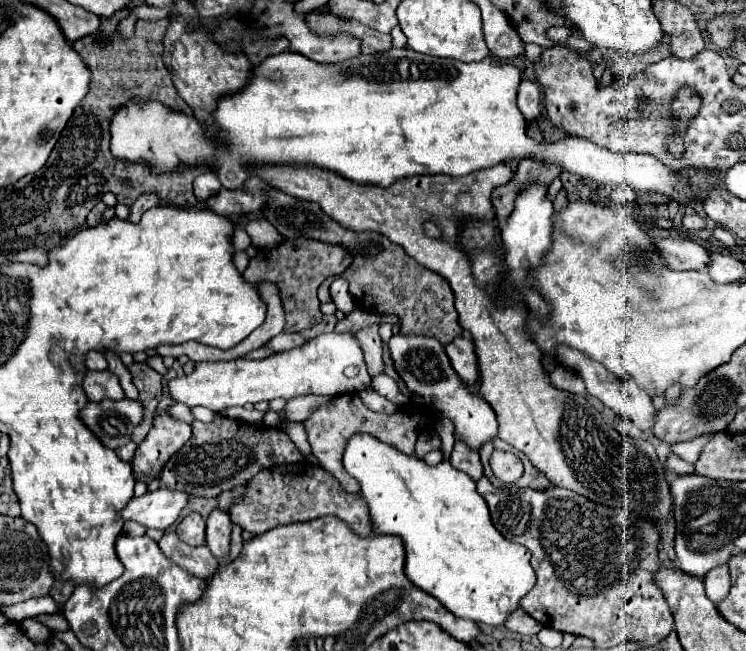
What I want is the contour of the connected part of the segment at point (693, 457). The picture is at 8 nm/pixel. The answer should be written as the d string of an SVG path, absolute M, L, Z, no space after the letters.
M701 435L701 437L695 437L695 439L691 439L691 441L675 443L675 445L671 445L671 451L673 451L677 457L681 457L683 461L687 461L687 463L695 463L695 461L699 459L703 447L711 441L711 437L713 437L713 435Z

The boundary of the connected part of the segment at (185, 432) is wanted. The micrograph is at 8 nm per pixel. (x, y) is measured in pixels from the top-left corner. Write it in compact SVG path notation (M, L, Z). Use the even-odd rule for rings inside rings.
M169 409L155 411L153 427L131 459L131 469L135 479L155 479L161 477L165 463L173 453L177 453L191 437L191 425L175 419Z

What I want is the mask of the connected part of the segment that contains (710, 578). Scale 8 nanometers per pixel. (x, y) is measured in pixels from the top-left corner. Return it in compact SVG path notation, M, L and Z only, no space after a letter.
M719 565L717 569L705 575L705 591L707 595L715 595L715 603L725 599L725 595L729 593L729 567L727 565Z

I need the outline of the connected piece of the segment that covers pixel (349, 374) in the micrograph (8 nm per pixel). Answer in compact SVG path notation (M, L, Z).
M323 333L303 347L275 353L267 359L237 359L237 361L203 361L195 363L193 373L169 381L169 397L187 407L203 405L215 413L237 407L271 401L277 397L293 399L299 395L341 395L359 393L371 385L371 377L363 363L363 353L355 335L349 333Z

